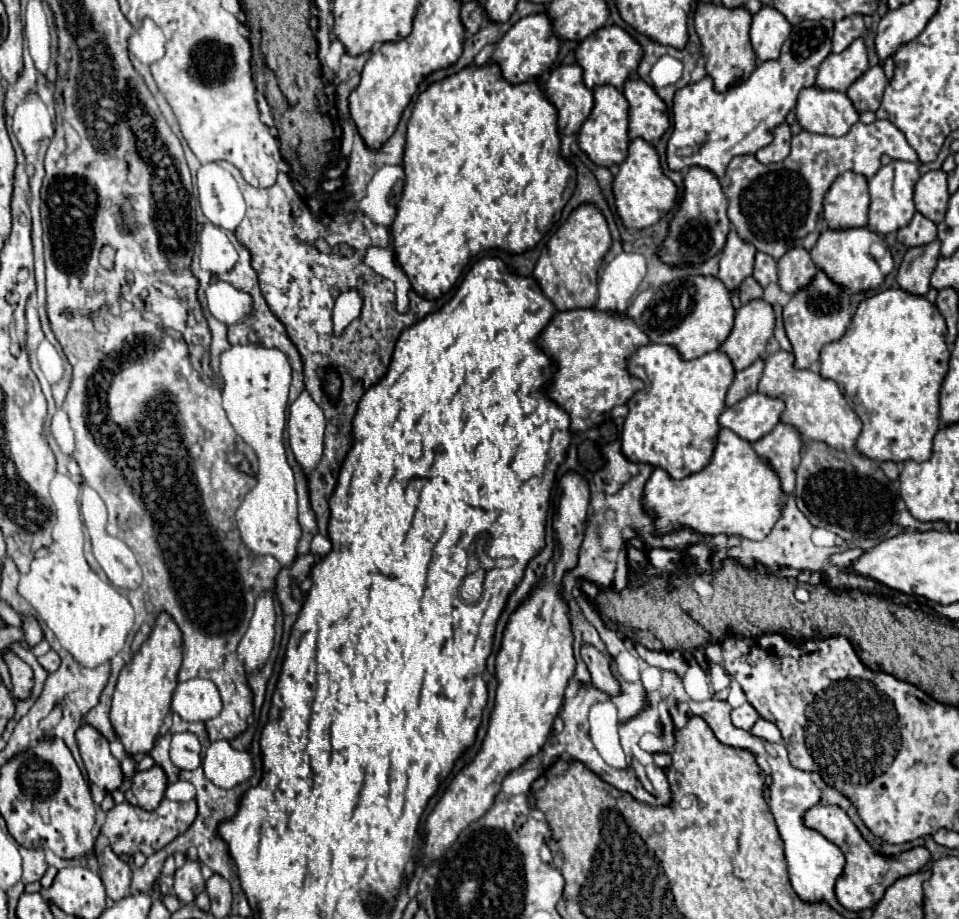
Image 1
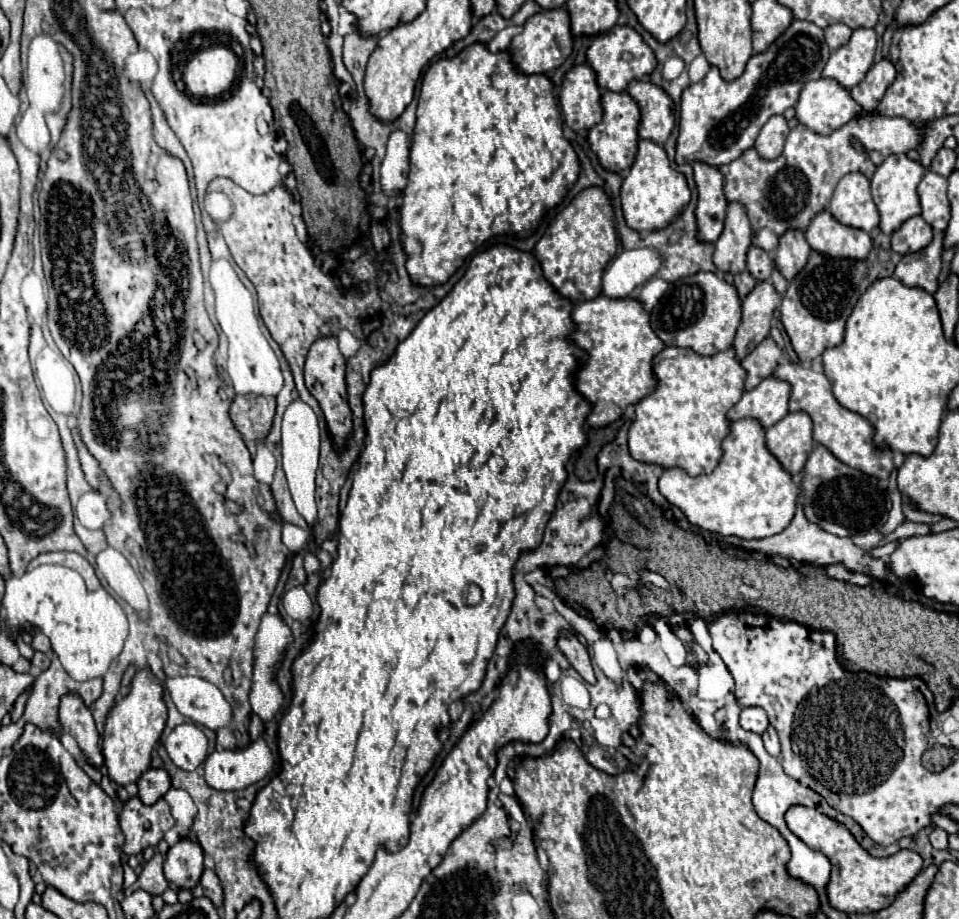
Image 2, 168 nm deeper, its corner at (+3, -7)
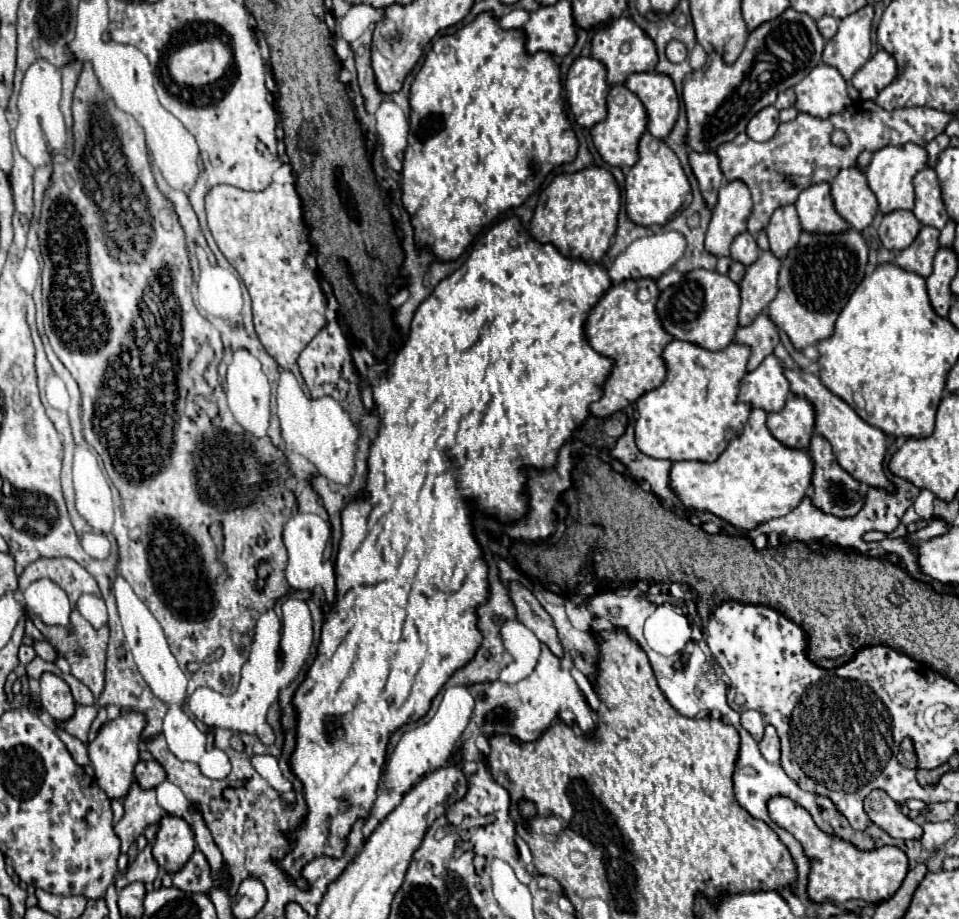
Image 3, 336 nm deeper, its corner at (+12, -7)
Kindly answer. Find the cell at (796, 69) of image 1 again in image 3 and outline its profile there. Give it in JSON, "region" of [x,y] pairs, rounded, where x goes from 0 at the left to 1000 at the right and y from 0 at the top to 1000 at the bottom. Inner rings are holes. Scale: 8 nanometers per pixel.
{"region":[[[822,8],[809,23],[801,23],[780,38],[778,51],[765,71],[757,71],[749,58],[740,58],[736,71],[713,88],[717,160],[728,166],[747,166],[751,158],[776,145],[780,132],[797,116],[807,114],[813,99],[826,97],[857,69],[857,53],[859,42],[851,32],[851,23]]]}

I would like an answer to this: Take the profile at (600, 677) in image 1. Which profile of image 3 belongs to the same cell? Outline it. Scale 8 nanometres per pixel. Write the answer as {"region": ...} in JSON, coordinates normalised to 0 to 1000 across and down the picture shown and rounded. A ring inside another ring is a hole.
{"region":[[[534,634],[532,639],[532,650],[538,658],[540,676],[546,678],[580,715],[588,715],[588,704],[584,700],[582,687],[578,682],[576,671],[565,663],[561,652],[542,634]]]}

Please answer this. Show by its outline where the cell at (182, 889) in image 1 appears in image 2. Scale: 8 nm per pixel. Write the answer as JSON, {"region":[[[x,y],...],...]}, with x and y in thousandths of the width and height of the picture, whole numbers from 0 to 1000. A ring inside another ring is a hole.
{"region":[[[189,911],[172,930],[172,954],[180,965],[201,967],[212,950],[212,924],[205,915]]]}

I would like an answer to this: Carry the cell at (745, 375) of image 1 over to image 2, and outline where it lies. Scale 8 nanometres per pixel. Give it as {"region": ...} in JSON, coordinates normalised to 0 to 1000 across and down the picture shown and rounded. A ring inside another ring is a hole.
{"region":[[[798,367],[775,393],[773,397],[779,404],[779,412],[777,412],[777,423],[785,423],[789,421],[800,408],[806,406],[806,402],[810,399],[812,391],[814,391],[816,382],[812,380],[812,375],[804,369]]]}

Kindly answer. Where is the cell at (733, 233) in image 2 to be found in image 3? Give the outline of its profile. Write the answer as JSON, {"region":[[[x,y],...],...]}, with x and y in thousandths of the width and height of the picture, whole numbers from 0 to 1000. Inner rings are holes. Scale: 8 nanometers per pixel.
{"region":[[[774,197],[757,199],[751,206],[742,240],[736,251],[736,273],[747,280],[759,280],[763,262],[778,251],[784,227],[784,214]]]}

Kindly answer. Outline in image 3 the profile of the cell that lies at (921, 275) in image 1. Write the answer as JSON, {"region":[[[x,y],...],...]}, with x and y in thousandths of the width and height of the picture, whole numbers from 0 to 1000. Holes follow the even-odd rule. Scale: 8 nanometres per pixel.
{"region":[[[961,247],[957,258],[953,260],[953,264],[949,269],[945,269],[934,280],[932,286],[949,297],[964,301],[964,304],[970,301],[972,299],[972,284],[978,273],[978,256],[980,256],[980,251],[976,247]]]}

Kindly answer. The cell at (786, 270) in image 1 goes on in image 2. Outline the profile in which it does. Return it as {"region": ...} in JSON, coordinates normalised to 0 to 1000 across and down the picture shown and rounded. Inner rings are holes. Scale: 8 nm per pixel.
{"region":[[[823,249],[812,258],[812,269],[808,273],[808,286],[821,304],[827,304],[842,286],[846,275],[839,254],[835,249]]]}

